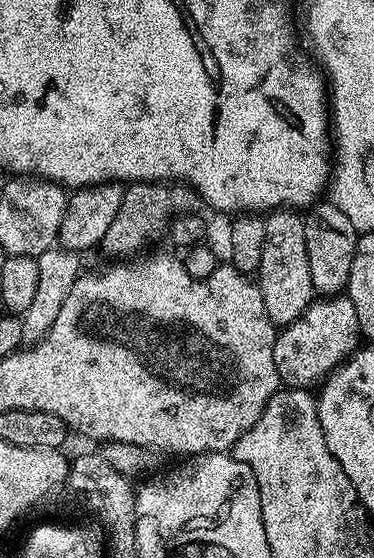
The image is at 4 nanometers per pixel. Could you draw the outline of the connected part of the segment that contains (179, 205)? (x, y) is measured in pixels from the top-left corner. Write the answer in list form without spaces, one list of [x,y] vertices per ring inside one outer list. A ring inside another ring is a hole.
[[[161,181],[159,183],[129,183],[124,187],[124,200],[114,216],[102,251],[112,255],[108,257],[136,257],[155,239],[165,238],[171,228],[172,220],[178,215],[188,215],[197,210],[198,196],[193,188],[179,181]]]

